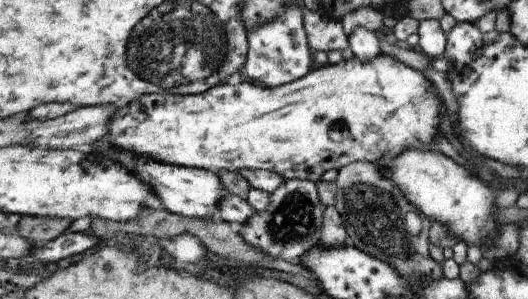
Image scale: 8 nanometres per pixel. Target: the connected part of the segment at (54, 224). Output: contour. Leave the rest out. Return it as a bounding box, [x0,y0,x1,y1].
[16,216,73,245]

